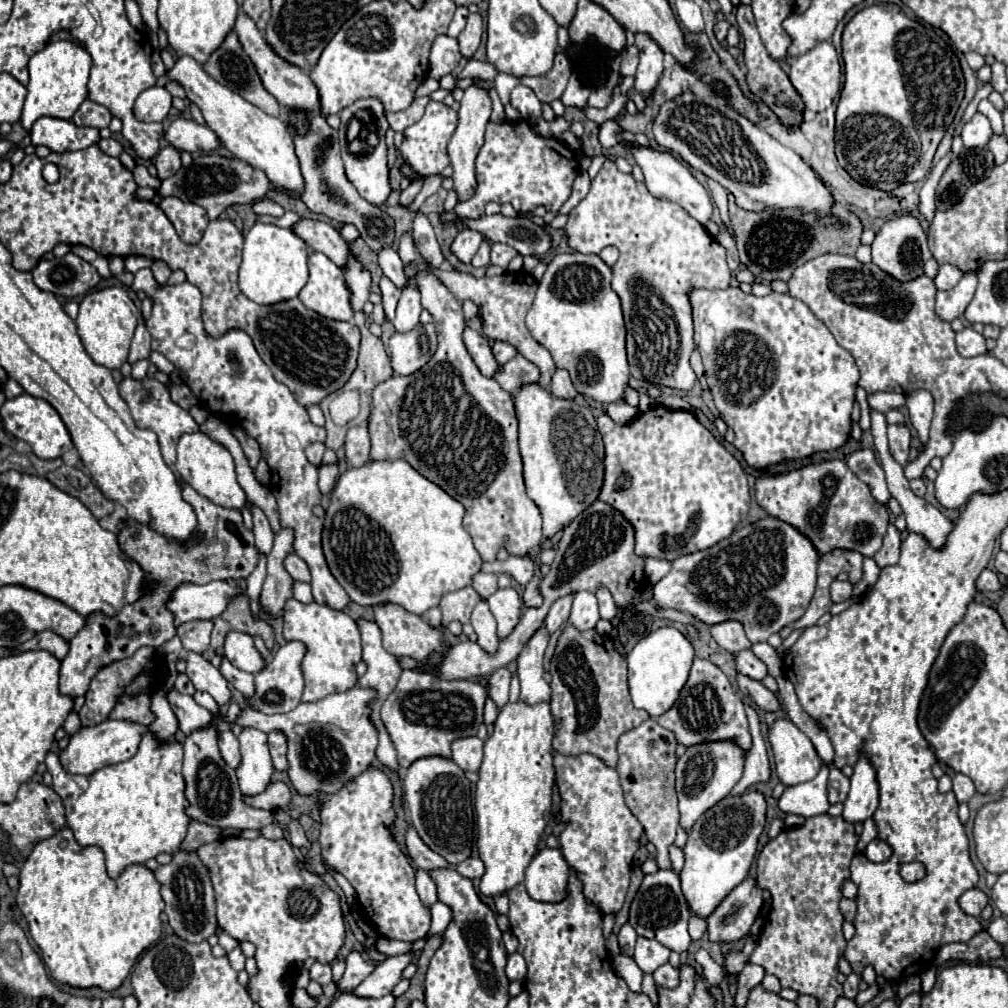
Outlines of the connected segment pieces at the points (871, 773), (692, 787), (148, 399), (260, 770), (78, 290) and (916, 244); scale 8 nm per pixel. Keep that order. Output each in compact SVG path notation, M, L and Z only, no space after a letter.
M865 756L859 758L859 762L853 766L853 778L851 778L851 792L847 800L843 802L843 820L849 824L865 822L873 816L877 804L879 804L879 786L873 766L867 762Z
M709 742L689 746L687 752L677 760L675 768L675 788L679 798L679 812L681 812L681 828L689 834L695 820L709 808L713 808L719 800L723 800L731 788L739 782L743 774L743 750L733 742Z
M125 378L119 384L119 394L127 402L137 428L149 428L159 436L159 446L161 446L161 454L165 458L165 464L169 468L173 468L173 464L175 464L175 446L177 446L179 438L187 432L199 432L199 424L193 420L193 416L187 410L183 410L175 402L171 402L169 390L161 382L157 382L155 378L145 378L145 380Z
M243 728L239 734L241 742L241 764L235 770L239 788L245 796L255 796L263 792L273 774L273 762L267 748L267 734L255 728Z
M73 252L65 254L63 258L41 260L31 274L41 290L63 298L75 298L79 294L83 296L95 286L93 266Z
M903 214L887 220L871 244L871 262L899 282L919 278L923 274L923 264L929 258L931 252L927 248L927 236L919 226L919 220L911 214Z

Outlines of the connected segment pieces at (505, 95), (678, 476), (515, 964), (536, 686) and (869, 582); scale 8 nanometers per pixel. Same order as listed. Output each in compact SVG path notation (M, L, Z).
M497 74L495 76L495 88L499 92L499 98L503 104L509 104L509 94L511 90L519 84L521 80L517 76L511 76L511 74Z
M659 404L625 426L615 424L607 414L601 414L597 426L605 444L605 484L599 500L617 508L633 524L635 554L671 562L683 554L711 548L731 536L735 526L747 518L751 496L745 470L693 412L671 412Z
M519 952L511 954L509 960L507 960L507 968L505 968L505 974L507 978L513 982L513 980L525 980L525 974L527 974L527 966L525 966L525 960Z
M541 628L525 644L517 658L517 674L521 682L521 700L525 704L541 704L551 700L551 686L543 678L543 654L547 648L547 630Z
M865 558L865 560L863 560L863 578L861 578L861 582L855 586L853 596L861 596L861 594L869 592L869 590L875 586L875 582L877 582L879 572L881 572L881 570L879 570L877 562L875 562L873 558Z

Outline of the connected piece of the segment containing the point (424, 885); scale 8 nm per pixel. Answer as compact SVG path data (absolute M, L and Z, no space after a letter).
M417 870L417 894L423 900L423 906L427 906L427 908L431 908L431 904L437 902L435 884L425 870Z

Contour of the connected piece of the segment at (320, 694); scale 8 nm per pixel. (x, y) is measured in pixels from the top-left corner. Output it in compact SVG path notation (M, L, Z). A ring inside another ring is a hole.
M291 598L283 608L283 622L283 638L287 642L303 642L307 648L301 664L305 678L303 702L317 702L333 692L345 692L357 684L355 666L361 662L361 636L349 614L333 610L327 604L303 604Z

